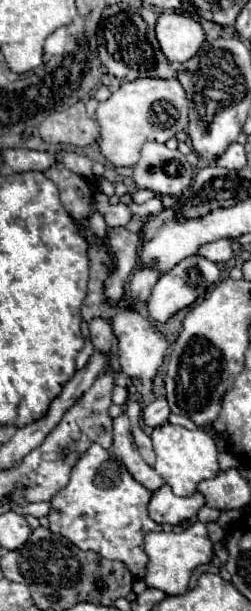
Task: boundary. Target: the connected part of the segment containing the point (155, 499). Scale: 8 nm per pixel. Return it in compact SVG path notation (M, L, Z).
M168 485L158 489L152 495L152 501L148 505L150 517L160 525L180 525L182 521L192 519L200 509L204 507L204 495L194 493L190 497L178 497L172 493Z

